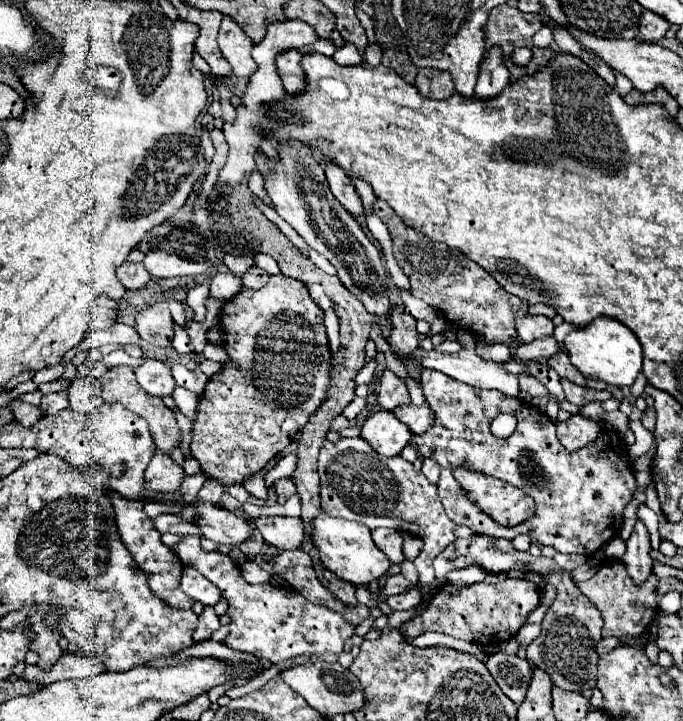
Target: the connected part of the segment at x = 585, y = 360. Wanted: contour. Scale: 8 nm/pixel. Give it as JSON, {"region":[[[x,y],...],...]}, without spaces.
{"region":[[[599,316],[591,324],[575,328],[571,334],[565,336],[565,350],[573,362],[585,376],[603,380],[611,386],[631,386],[641,372],[643,352],[641,344],[631,330],[615,318]]]}

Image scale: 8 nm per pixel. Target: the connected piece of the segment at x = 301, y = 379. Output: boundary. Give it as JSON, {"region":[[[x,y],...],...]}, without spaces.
{"region":[[[273,274],[261,290],[245,288],[225,302],[219,324],[229,362],[211,376],[205,392],[201,394],[191,442],[191,452],[209,478],[217,478],[223,486],[235,482],[241,484],[245,478],[259,472],[287,444],[291,444],[295,434],[321,408],[333,374],[323,316],[323,310],[309,296],[307,286],[285,274]]]}

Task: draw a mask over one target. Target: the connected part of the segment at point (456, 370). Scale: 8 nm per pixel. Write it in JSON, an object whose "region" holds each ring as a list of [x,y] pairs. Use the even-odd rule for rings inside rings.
{"region":[[[461,330],[461,352],[457,354],[447,354],[447,352],[435,352],[435,350],[423,350],[423,348],[417,348],[413,354],[411,354],[411,360],[413,362],[419,362],[423,368],[433,368],[433,370],[439,370],[459,382],[465,382],[469,386],[477,386],[477,388],[495,388],[507,396],[519,396],[519,382],[517,382],[517,376],[515,374],[509,374],[503,370],[503,366],[499,362],[493,362],[493,360],[485,360],[477,354],[477,348],[475,348],[475,338],[473,334],[469,334],[467,330]]]}

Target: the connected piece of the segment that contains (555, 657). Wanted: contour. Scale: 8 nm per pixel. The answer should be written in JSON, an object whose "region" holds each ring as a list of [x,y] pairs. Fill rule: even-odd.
{"region":[[[567,572],[547,574],[543,576],[543,582],[557,590],[557,598],[543,618],[541,634],[527,646],[527,660],[537,668],[547,670],[555,686],[587,694],[597,684],[595,678],[599,656],[595,644],[601,640],[601,614],[595,610],[595,606],[591,606],[591,602],[587,602],[587,598],[583,598],[583,594],[579,594],[579,588]]]}

